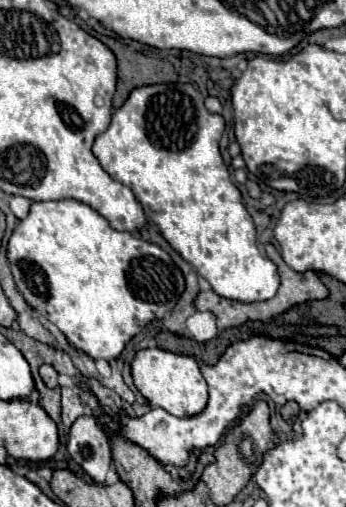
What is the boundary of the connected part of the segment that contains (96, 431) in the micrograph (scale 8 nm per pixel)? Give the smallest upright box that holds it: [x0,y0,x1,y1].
[67,415,113,483]

